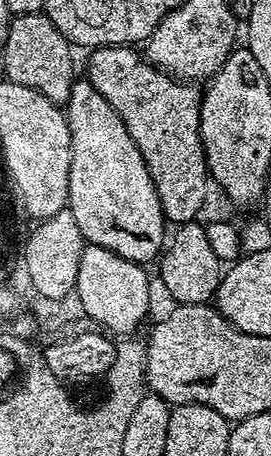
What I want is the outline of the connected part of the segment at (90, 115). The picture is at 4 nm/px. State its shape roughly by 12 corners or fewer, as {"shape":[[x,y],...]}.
{"shape":[[72,85],[68,209],[91,247],[153,264],[158,190],[116,109]]}

